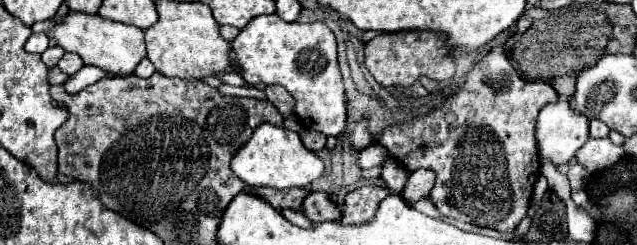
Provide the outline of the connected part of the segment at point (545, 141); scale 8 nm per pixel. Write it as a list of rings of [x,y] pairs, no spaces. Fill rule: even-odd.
[[[557,100],[539,112],[537,148],[541,158],[549,158],[557,168],[571,162],[575,152],[589,138],[587,116],[575,112],[567,100]]]

